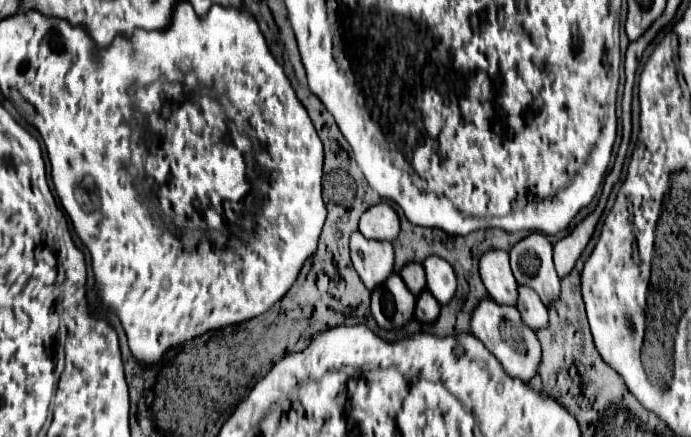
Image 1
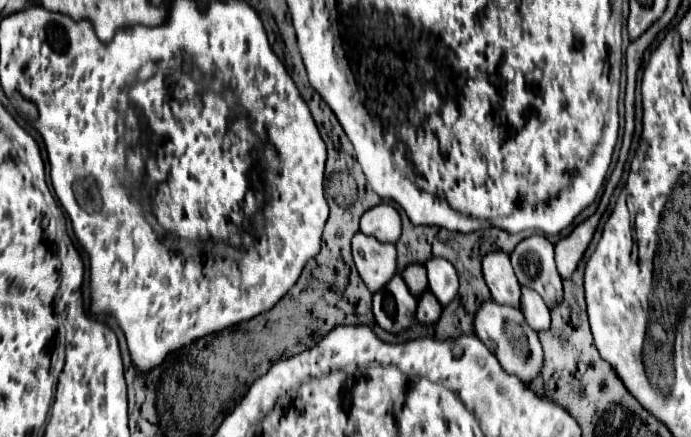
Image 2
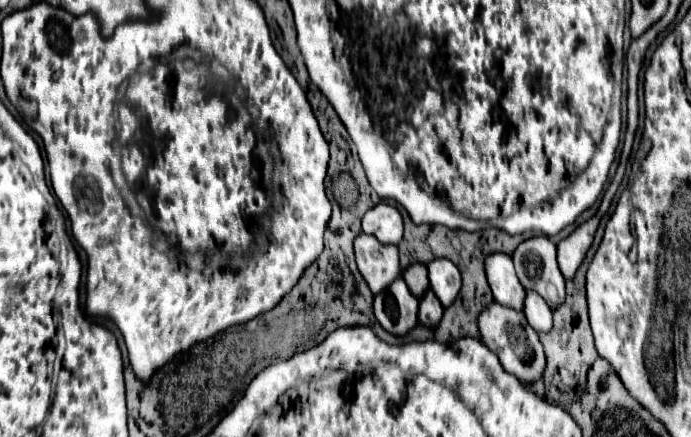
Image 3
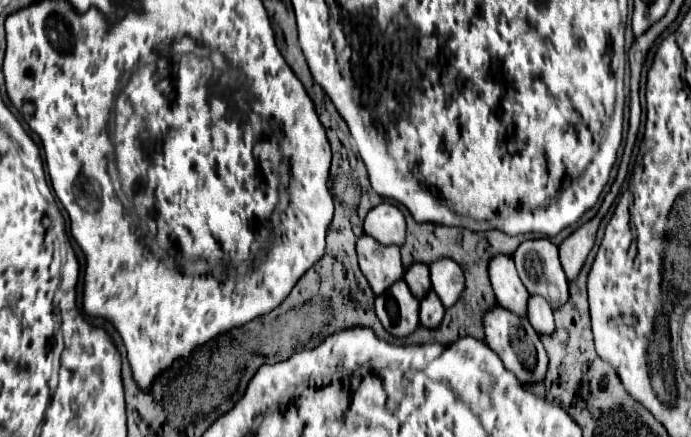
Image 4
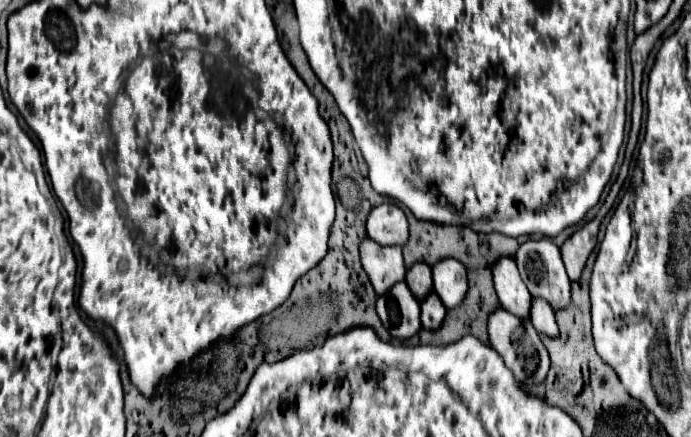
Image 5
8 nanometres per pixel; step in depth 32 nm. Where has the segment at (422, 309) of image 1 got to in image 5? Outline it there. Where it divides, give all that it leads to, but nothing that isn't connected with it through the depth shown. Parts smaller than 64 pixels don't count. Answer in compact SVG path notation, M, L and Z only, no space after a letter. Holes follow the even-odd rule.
M430 292L428 298L422 302L422 328L426 330L438 330L446 318L446 308L440 302L440 298Z

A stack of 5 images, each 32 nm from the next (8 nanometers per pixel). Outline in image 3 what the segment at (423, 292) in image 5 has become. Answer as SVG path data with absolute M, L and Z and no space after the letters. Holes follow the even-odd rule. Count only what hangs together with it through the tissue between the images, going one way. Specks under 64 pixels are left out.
M412 264L410 268L404 270L402 278L404 278L404 282L406 282L408 288L410 288L410 292L412 292L416 298L422 298L424 292L430 288L426 264Z

